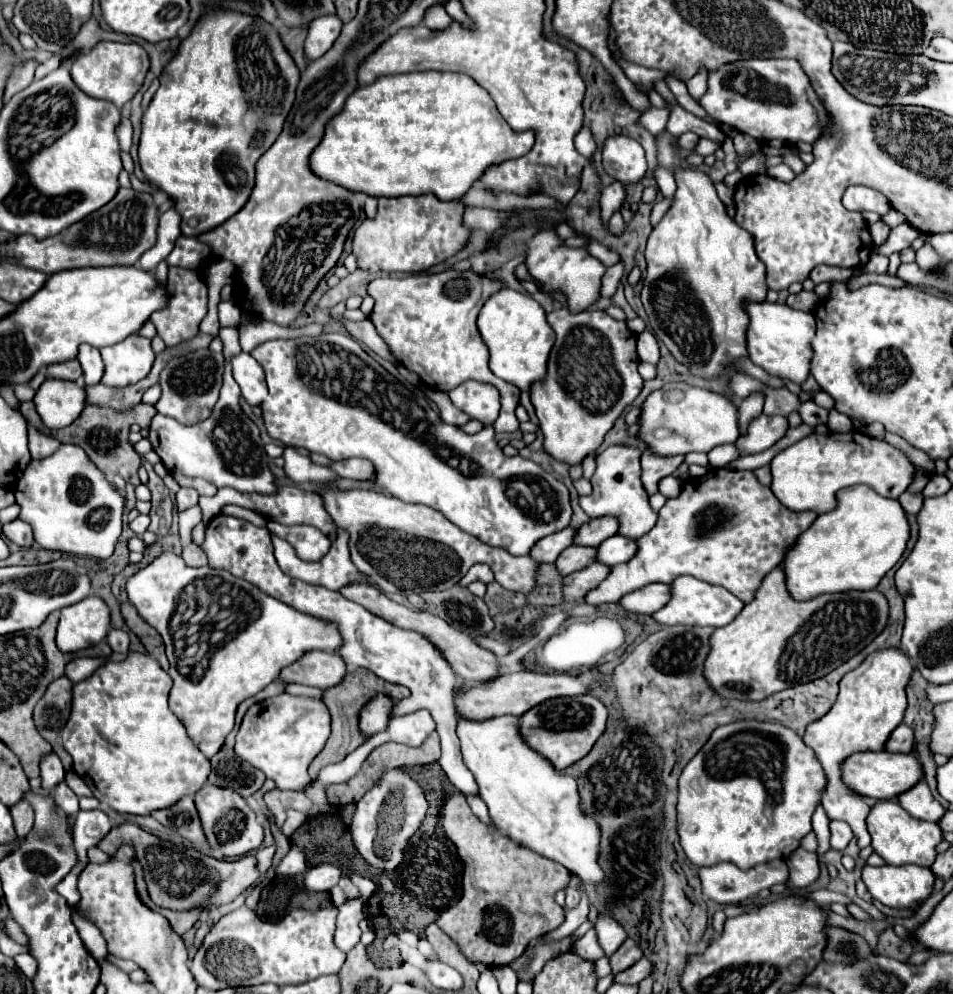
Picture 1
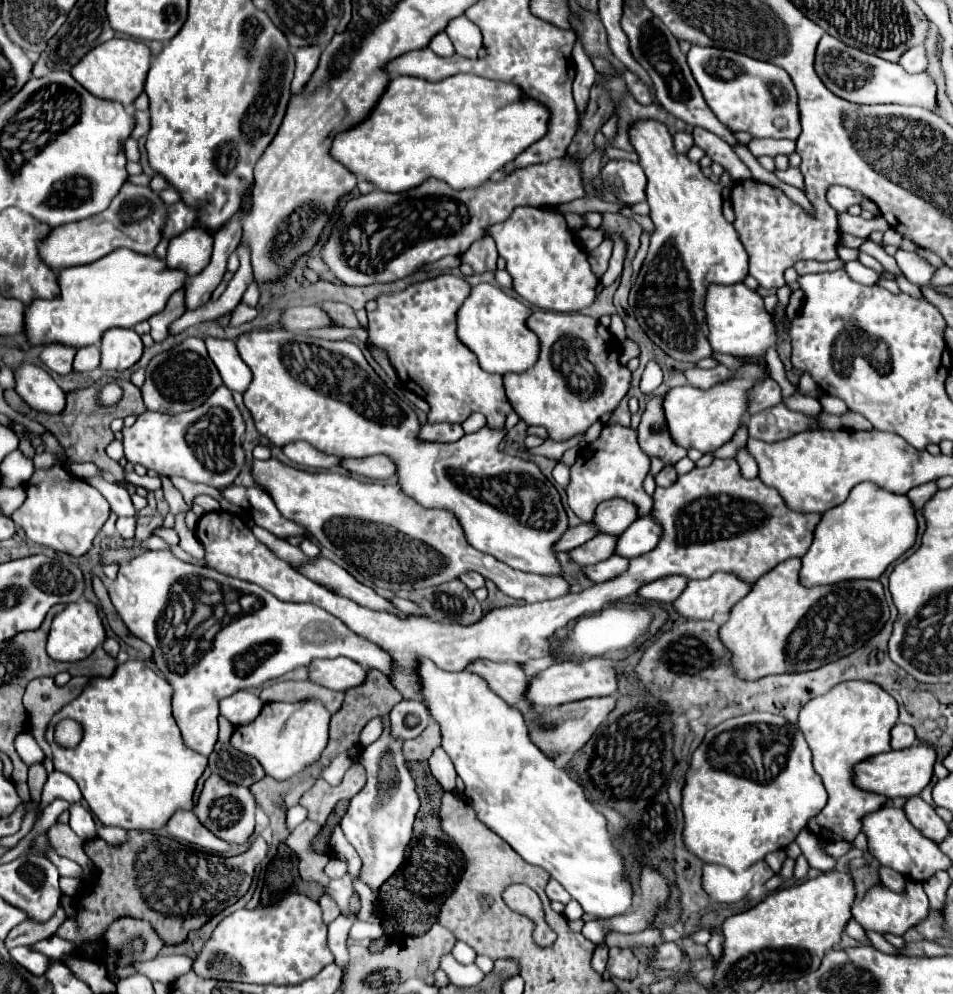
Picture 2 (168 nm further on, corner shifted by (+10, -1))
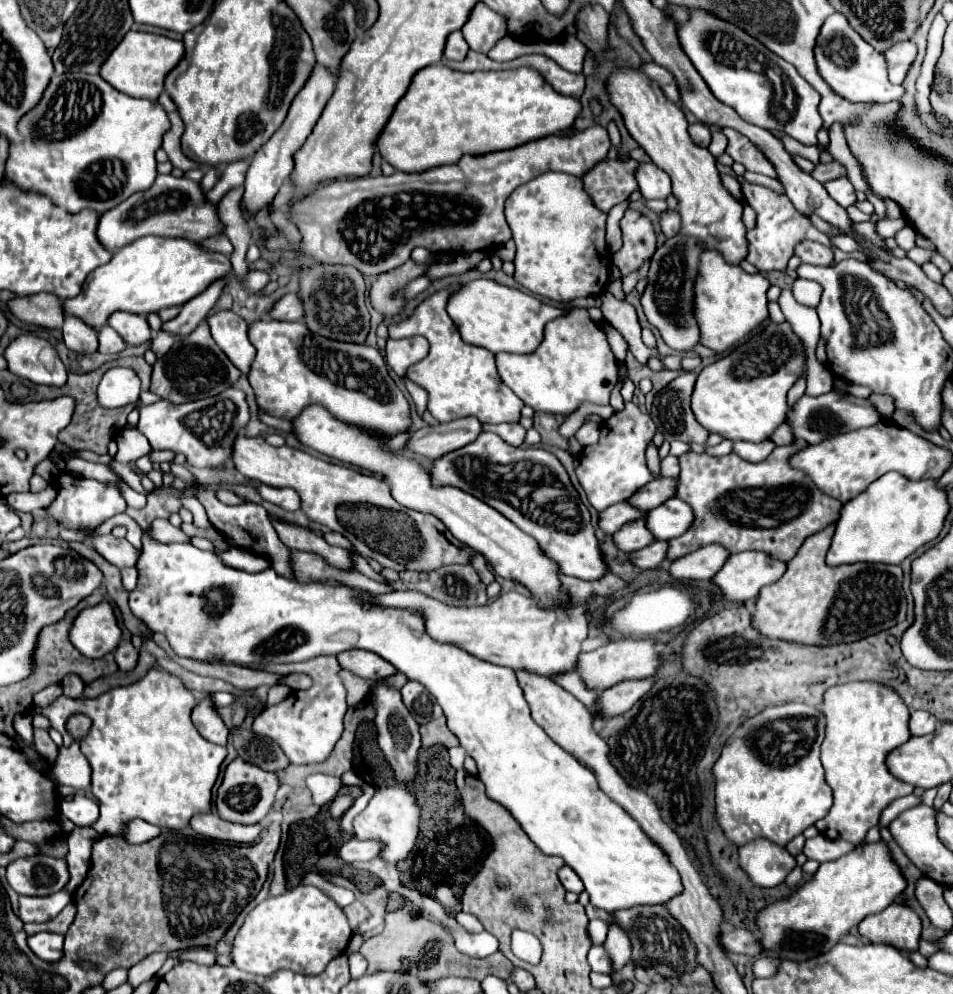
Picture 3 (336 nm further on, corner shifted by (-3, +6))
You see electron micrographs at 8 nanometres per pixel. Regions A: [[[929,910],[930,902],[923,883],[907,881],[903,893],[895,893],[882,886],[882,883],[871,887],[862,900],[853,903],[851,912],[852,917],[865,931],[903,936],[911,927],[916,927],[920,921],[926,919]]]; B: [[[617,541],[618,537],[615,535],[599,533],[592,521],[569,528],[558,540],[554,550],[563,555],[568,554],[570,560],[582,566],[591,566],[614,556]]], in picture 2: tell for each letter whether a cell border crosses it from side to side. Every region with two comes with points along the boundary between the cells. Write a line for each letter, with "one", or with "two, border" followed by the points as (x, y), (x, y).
A: one
B: two, border (600, 533), (583, 545), (573, 548), (568, 554)

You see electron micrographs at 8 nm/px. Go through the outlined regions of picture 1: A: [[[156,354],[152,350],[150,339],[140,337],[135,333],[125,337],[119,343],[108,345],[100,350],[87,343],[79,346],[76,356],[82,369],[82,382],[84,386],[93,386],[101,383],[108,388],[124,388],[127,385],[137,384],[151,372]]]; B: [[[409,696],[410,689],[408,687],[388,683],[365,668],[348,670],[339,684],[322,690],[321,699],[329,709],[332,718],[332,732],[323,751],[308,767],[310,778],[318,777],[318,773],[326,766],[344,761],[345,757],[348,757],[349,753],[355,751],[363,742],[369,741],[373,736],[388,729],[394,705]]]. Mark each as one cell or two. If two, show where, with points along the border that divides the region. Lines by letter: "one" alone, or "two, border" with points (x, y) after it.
A: two, border (100, 350), (99, 354), (103, 365), (100, 382)
B: two, border (396, 703), (388, 694), (378, 692), (358, 710), (357, 727), (365, 741)

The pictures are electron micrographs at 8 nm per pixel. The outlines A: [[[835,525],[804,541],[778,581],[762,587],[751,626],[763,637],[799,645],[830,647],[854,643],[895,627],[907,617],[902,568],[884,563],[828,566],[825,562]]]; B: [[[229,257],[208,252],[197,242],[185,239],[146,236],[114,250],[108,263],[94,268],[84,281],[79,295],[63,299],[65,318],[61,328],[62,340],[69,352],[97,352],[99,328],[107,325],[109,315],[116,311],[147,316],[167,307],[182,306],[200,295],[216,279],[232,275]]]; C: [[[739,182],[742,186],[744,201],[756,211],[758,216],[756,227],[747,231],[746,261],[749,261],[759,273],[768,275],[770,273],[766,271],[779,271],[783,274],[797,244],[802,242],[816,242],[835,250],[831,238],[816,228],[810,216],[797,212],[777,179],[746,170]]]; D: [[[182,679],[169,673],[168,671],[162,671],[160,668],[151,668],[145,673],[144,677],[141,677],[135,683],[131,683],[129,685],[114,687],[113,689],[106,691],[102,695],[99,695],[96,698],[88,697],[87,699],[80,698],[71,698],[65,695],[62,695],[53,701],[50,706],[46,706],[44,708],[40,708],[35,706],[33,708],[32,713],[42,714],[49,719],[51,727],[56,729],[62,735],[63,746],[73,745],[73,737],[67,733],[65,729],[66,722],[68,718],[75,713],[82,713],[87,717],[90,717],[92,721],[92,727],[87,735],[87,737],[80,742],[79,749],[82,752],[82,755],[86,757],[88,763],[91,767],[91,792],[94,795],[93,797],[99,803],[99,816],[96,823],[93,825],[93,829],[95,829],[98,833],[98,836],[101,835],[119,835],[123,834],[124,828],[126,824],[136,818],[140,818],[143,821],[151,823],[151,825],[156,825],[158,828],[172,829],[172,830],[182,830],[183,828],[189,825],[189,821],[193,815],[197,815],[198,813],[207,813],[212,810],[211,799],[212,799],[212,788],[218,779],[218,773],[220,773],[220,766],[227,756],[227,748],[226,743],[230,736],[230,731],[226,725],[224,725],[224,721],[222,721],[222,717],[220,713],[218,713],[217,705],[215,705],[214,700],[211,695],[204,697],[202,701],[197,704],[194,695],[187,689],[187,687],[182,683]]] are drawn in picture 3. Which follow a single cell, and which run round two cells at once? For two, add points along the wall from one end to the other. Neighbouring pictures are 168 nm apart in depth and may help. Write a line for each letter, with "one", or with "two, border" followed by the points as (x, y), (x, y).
A: one
B: two, border (65, 315), (75, 315), (97, 331)
C: two, border (740, 179), (761, 184), (777, 192), (784, 193)
D: two, border (197, 704), (190, 712), (192, 724), (205, 738), (224, 746)

